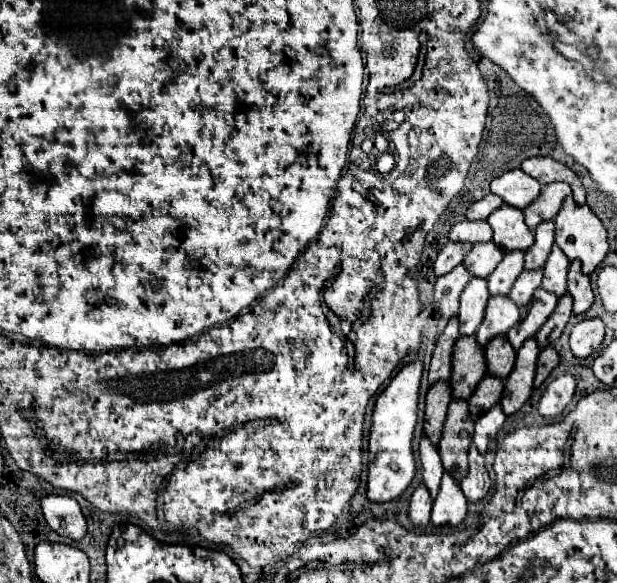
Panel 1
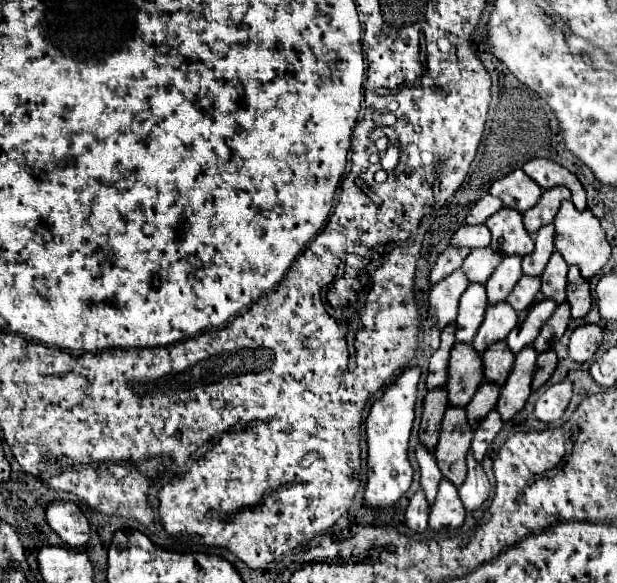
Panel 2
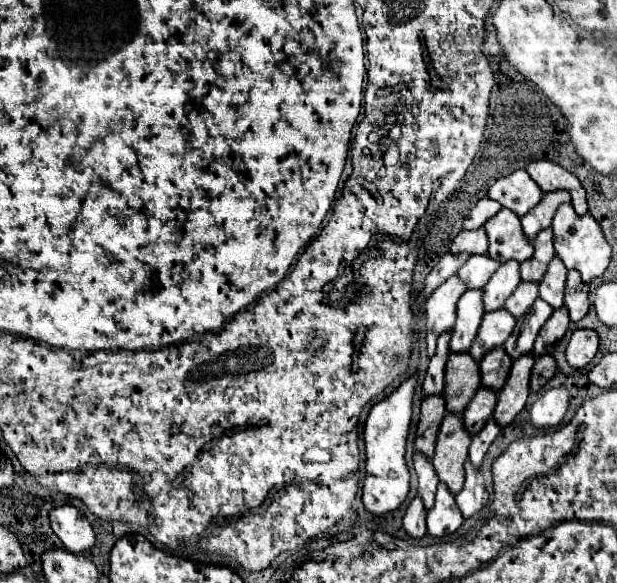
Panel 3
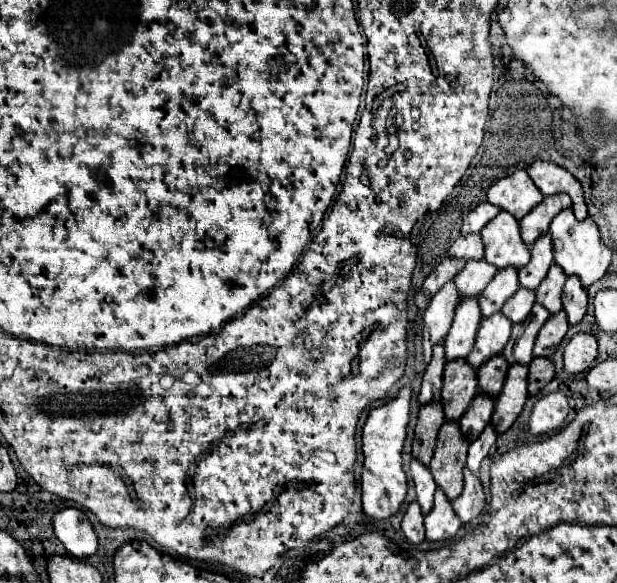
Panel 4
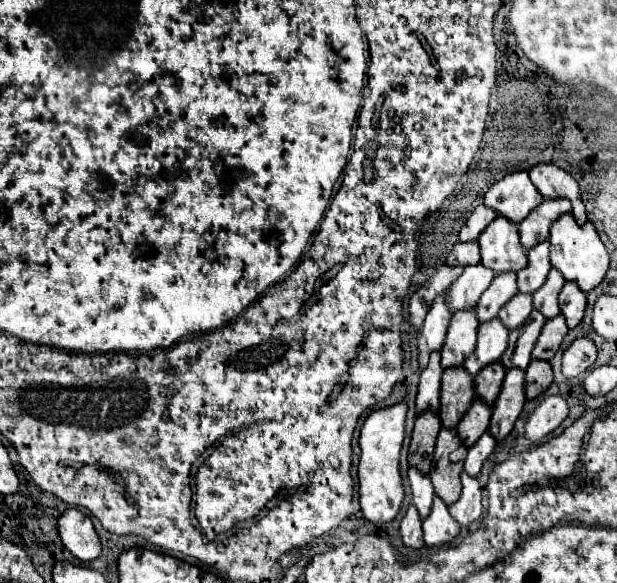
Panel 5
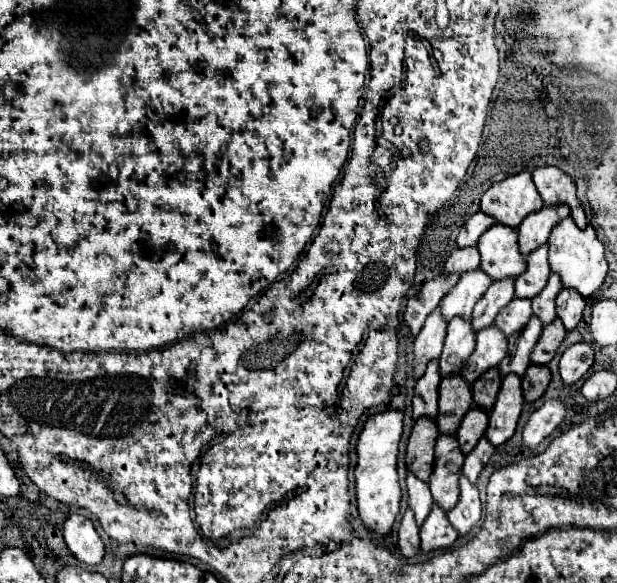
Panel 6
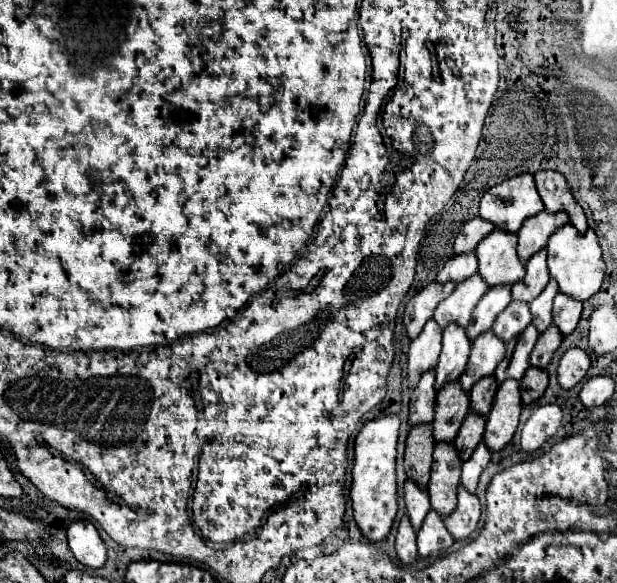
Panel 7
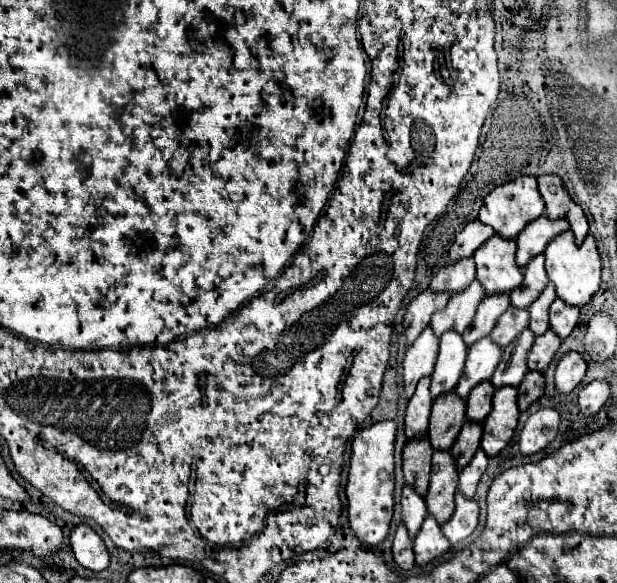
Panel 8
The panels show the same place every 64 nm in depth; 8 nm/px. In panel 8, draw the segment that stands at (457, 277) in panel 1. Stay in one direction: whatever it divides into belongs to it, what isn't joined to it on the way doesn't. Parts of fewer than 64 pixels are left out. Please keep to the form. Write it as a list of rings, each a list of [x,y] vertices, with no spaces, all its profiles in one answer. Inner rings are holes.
[[[426,328],[422,336],[408,348],[406,358],[402,362],[402,378],[404,378],[404,396],[412,398],[416,384],[422,378],[432,376],[432,368],[438,356],[438,340],[432,336],[432,328]]]

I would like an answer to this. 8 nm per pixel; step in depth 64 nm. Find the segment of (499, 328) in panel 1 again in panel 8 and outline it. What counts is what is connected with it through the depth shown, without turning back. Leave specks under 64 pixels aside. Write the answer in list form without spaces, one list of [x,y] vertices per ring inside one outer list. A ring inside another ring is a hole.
[[[490,338],[478,340],[470,350],[468,350],[468,358],[466,358],[466,366],[464,366],[464,374],[458,382],[458,386],[454,388],[454,392],[466,400],[466,396],[470,394],[470,390],[474,386],[478,386],[480,382],[486,382],[492,378],[498,362],[502,358],[502,350],[496,348],[496,344],[492,344]]]

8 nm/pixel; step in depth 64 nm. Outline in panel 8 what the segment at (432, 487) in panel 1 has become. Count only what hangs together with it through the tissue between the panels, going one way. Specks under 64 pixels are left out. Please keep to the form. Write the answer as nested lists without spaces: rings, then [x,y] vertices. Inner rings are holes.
[[[404,486],[400,504],[402,504],[402,522],[408,528],[410,540],[414,540],[420,526],[422,526],[422,522],[424,522],[424,518],[426,518],[424,498],[420,498],[410,486]]]

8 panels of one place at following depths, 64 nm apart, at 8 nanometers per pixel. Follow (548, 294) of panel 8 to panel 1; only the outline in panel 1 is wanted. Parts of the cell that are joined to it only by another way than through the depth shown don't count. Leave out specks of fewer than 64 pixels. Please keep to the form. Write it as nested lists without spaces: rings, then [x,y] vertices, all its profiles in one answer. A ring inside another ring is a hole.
[[[552,248],[552,254],[546,260],[544,270],[544,280],[542,280],[542,288],[546,292],[556,294],[558,298],[562,298],[566,294],[566,274],[568,274],[568,266],[570,260],[564,256],[564,252],[560,252],[560,248]]]

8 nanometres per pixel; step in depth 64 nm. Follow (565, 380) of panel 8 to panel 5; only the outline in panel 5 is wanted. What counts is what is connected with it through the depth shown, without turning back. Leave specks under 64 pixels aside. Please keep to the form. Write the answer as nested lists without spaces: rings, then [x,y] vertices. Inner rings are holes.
[[[580,338],[570,344],[568,350],[564,350],[562,358],[562,374],[566,378],[576,378],[584,374],[596,360],[596,346],[590,338]]]

